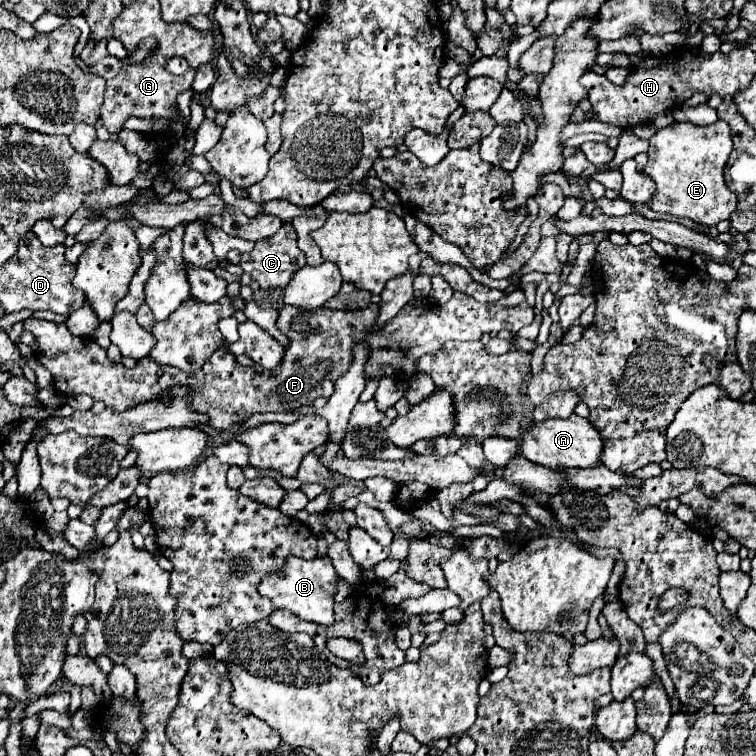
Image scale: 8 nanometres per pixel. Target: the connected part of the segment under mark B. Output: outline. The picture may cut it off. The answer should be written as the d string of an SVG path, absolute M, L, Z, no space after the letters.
M328 556L314 558L314 560L288 558L288 562L284 566L284 572L286 572L284 578L280 578L276 574L266 574L266 578L262 578L262 582L258 586L260 596L270 598L274 608L288 610L294 616L298 616L300 620L316 622L316 624L324 624L324 626L334 624L332 608L334 608L334 594L336 594L338 574L336 574L330 558Z

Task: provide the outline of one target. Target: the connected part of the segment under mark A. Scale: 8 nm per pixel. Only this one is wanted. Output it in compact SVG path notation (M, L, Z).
M570 414L568 418L550 418L542 422L530 422L530 428L522 434L520 452L538 462L542 466L562 466L562 468L590 468L600 460L602 438L598 438L598 430L590 428L588 418L578 414Z

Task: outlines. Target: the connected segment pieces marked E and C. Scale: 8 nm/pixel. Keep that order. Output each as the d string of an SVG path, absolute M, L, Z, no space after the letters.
M722 120L710 126L676 122L672 126L660 128L650 138L648 164L644 170L644 174L650 176L656 184L656 190L648 202L650 208L654 212L690 218L706 226L716 226L718 222L728 220L738 202L724 184L724 166L730 150L730 126L726 126Z
M290 222L272 238L258 240L252 252L244 252L240 266L262 290L286 288L292 274L306 264L306 256L296 244L294 228Z

